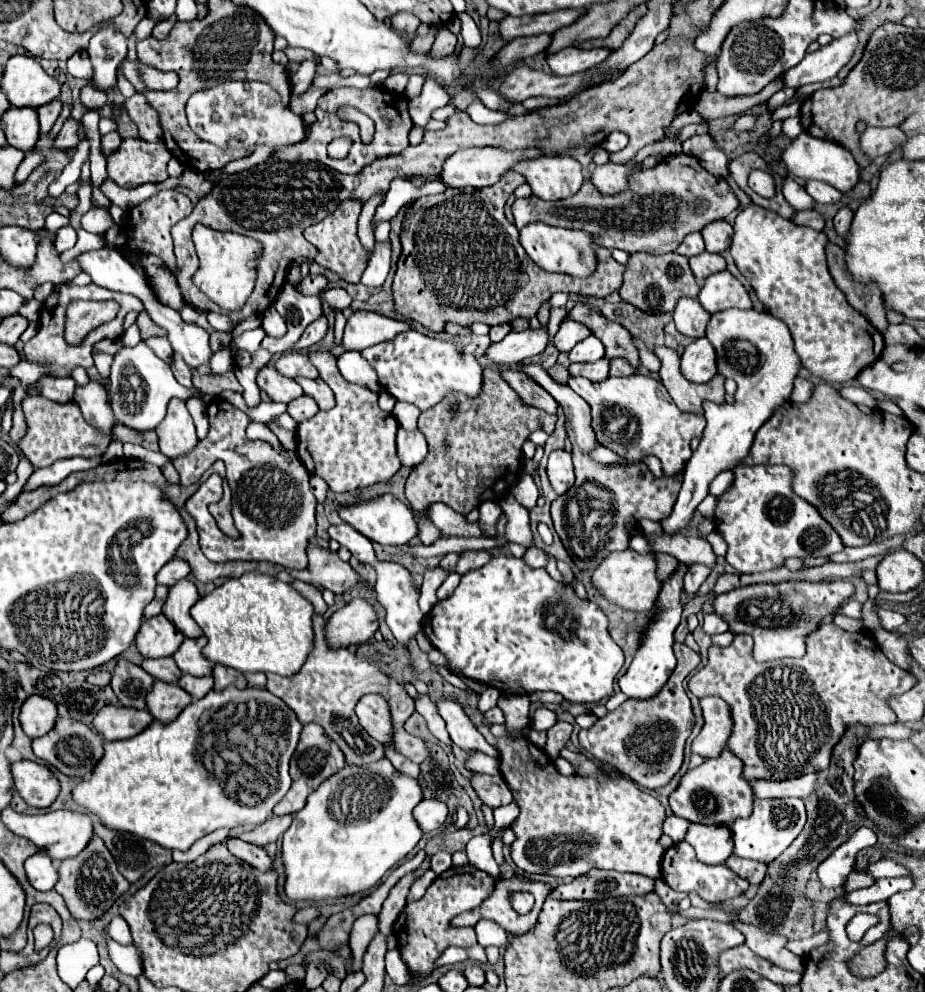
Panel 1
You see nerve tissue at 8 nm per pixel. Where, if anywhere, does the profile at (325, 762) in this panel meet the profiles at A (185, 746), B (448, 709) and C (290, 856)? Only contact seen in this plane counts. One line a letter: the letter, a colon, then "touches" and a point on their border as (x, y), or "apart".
A: touches (288, 771)
B: apart
C: touches (318, 787)

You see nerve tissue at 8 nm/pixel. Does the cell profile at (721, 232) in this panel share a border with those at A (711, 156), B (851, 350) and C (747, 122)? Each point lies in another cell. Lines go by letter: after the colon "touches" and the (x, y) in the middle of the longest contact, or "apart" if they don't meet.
A: apart
B: touches (731, 238)
C: apart

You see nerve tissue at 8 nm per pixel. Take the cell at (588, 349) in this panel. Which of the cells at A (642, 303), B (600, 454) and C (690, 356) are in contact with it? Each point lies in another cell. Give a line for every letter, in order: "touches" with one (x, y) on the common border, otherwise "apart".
A: apart
B: apart
C: apart

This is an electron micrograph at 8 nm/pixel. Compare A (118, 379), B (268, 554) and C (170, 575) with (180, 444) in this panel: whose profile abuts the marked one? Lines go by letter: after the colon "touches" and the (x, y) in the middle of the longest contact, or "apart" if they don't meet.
A: touches (166, 409)
B: touches (188, 453)
C: apart

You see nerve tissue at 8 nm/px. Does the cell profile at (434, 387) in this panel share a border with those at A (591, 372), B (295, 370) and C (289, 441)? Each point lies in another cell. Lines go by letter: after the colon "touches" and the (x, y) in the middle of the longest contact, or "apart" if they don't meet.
A: apart
B: apart
C: apart

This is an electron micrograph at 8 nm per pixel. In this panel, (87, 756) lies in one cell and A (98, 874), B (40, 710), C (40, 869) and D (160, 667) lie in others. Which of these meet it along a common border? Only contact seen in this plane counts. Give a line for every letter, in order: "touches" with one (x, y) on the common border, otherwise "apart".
A: apart
B: touches (47, 732)
C: apart
D: apart

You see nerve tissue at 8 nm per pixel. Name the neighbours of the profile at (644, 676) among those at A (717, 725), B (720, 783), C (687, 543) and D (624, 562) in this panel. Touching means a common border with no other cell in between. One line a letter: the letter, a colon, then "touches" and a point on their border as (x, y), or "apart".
A: apart
B: apart
C: touches (683, 562)
D: touches (657, 594)

